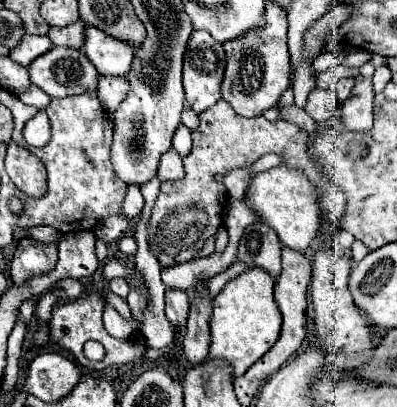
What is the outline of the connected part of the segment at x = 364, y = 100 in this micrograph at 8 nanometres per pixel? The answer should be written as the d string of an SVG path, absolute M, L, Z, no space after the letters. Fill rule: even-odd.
M368 78L354 84L350 96L342 104L342 122L348 130L366 132L372 126L372 82Z

